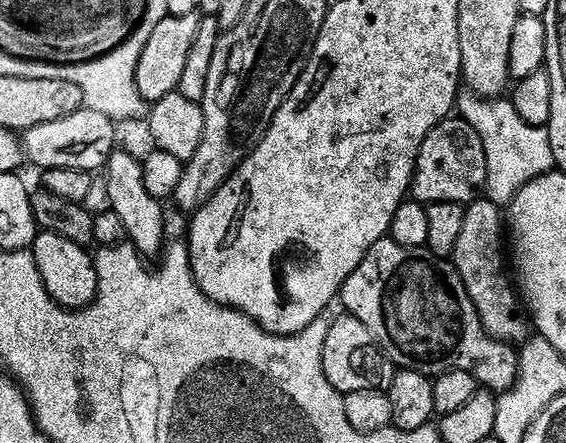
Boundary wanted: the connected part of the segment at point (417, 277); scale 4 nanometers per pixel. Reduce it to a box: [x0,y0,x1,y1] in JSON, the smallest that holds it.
[338,236,520,395]

